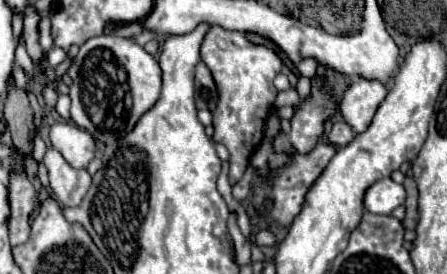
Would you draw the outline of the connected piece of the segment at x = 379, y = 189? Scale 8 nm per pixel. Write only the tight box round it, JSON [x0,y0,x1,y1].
[364,177,406,215]

